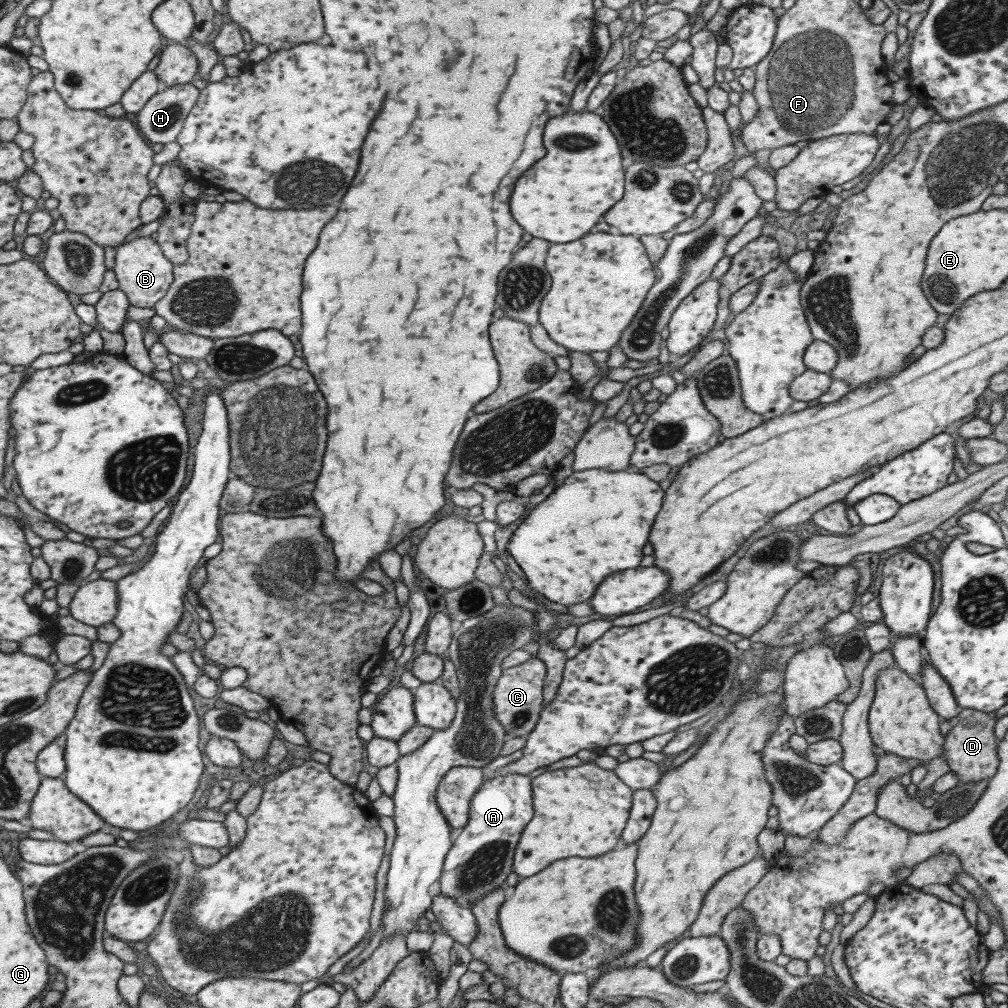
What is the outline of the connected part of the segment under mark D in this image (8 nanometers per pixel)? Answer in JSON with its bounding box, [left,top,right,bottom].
[942,708,998,784]

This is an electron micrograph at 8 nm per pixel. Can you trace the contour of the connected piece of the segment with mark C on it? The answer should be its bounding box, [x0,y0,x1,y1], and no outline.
[491,656,545,738]

